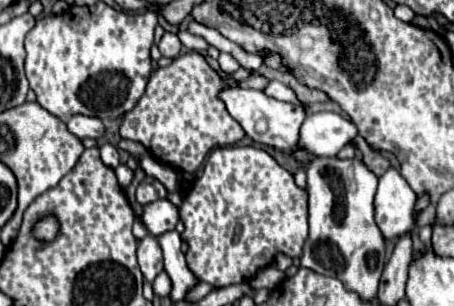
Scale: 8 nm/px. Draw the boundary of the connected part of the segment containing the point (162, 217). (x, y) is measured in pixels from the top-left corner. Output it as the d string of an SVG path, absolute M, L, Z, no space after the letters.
M159 199L143 205L143 213L139 215L139 221L151 235L159 237L161 233L175 229L175 225L179 223L179 211L167 199Z

